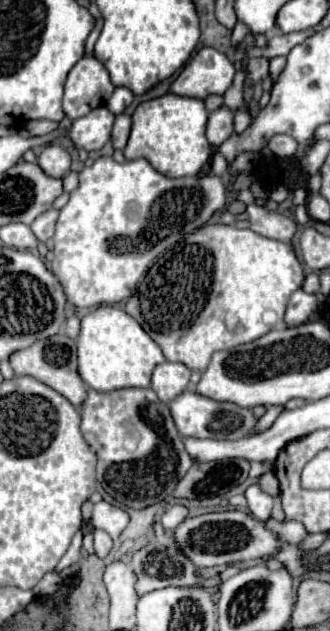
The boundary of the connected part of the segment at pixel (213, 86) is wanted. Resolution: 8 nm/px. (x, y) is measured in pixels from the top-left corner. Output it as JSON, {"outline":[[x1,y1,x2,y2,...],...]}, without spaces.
{"outline":[[202,47,170,83,170,93,194,99,224,95,234,81,234,75,236,67,224,53,212,47]]}

